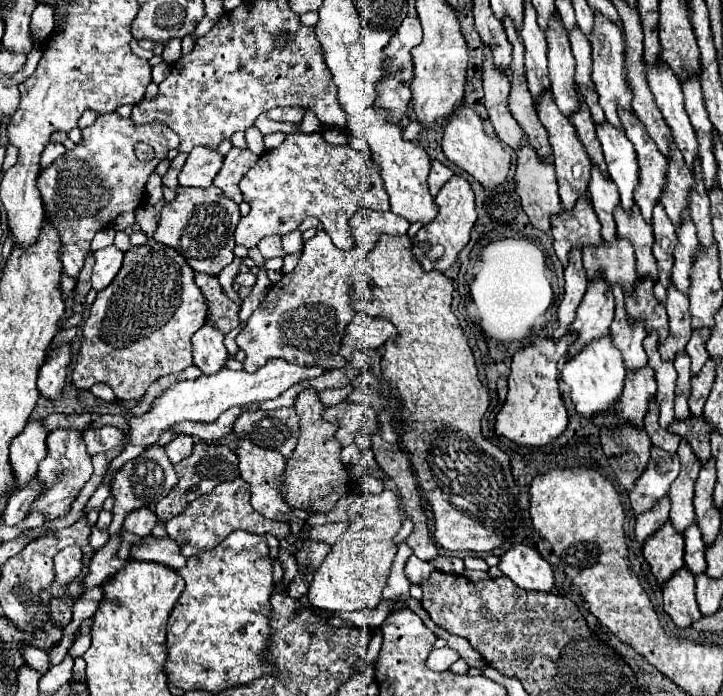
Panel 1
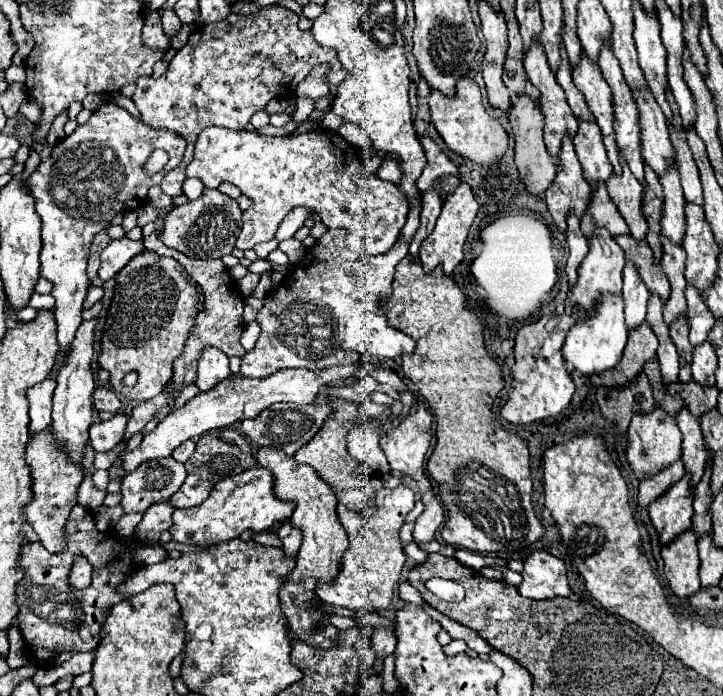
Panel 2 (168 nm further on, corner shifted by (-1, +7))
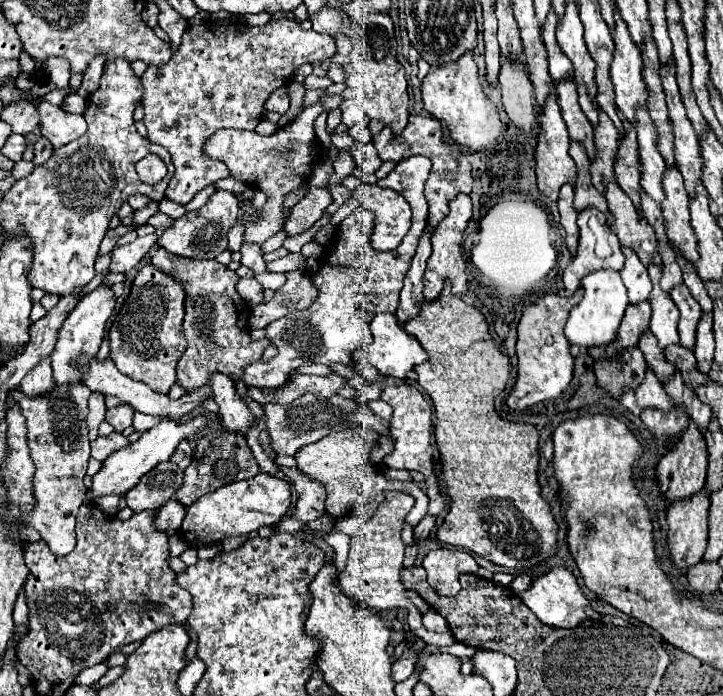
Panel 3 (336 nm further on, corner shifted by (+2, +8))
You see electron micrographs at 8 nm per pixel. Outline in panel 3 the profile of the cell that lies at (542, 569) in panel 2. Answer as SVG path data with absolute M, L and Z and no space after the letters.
M551 568L547 574L539 576L533 580L531 588L521 592L519 598L535 612L535 616L547 624L547 626L555 626L555 628L575 628L581 622L585 622L589 618L587 608L591 606L591 602L585 598L585 594L581 592L575 576L565 570L565 568Z

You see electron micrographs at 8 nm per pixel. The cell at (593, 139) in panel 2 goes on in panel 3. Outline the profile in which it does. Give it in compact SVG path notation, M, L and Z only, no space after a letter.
M561 80L557 84L559 94L559 108L563 114L563 120L569 128L571 140L583 142L589 158L595 158L595 144L593 144L593 126L583 114L579 102L577 102L577 86L571 80Z

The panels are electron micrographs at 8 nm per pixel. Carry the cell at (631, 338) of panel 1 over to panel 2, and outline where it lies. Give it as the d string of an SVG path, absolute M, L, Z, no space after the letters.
M626 263L626 267L624 267L622 297L624 297L624 315L626 315L628 331L638 329L646 319L646 305L648 305L650 293L632 263Z

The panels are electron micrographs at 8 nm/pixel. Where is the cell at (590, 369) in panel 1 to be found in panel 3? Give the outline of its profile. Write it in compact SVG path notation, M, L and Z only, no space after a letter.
M605 268L605 270L595 270L591 274L587 274L581 280L581 286L583 286L585 294L583 294L583 300L577 306L573 306L573 310L569 314L569 320L567 320L567 326L565 326L567 340L571 344L581 346L581 348L603 346L603 344L615 340L619 322L623 320L625 308L629 304L625 284L623 284L617 270L607 270Z

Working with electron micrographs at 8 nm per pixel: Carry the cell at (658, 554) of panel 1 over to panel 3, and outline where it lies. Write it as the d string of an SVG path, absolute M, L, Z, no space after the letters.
M689 420L689 426L681 432L679 440L667 450L667 454L659 460L657 466L657 480L661 486L661 492L667 502L673 502L675 498L687 498L687 494L695 494L695 490L701 490L707 476L707 444L693 420Z

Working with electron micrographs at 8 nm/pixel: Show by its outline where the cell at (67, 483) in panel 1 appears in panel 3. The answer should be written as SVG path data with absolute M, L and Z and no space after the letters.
M109 284L97 286L93 292L85 294L79 304L71 310L67 320L61 326L59 340L51 352L51 366L53 366L53 376L57 384L69 384L69 382L79 382L79 366L87 366L87 362L97 354L99 344L103 340L105 324L109 316L115 310L115 294Z

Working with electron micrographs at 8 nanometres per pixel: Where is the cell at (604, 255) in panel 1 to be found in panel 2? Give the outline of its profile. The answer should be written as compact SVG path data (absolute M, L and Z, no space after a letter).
M606 185L598 187L598 191L592 193L592 205L590 205L588 213L584 213L584 217L580 219L580 225L582 225L582 233L588 241L592 239L594 231L600 227L608 229L612 237L630 235L626 221L622 219L622 215L618 213L618 207L606 193Z

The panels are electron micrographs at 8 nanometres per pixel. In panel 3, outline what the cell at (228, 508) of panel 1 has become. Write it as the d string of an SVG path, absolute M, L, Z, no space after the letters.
M259 472L251 480L221 486L219 490L191 504L187 508L187 516L181 526L181 536L185 538L189 546L207 546L207 544L221 542L223 538L249 534L259 530L261 526L271 526L279 522L289 512L289 504L291 504L289 482L277 476Z

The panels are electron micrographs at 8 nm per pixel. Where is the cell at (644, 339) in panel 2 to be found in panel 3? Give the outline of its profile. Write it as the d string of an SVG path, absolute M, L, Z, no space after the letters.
M643 300L639 304L629 304L623 316L623 322L619 324L617 336L611 344L607 346L591 346L589 354L599 360L599 358L613 358L619 350L625 350L627 346L635 346L641 338L641 332L649 328L651 320L651 304L649 300Z

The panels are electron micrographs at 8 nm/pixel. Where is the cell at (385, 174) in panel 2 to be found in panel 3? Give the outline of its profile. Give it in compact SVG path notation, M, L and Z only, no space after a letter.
M411 156L401 160L395 170L378 180L379 186L389 186L399 192L411 206L411 230L405 234L403 242L391 252L375 252L371 244L371 234L375 228L375 214L367 208L357 208L349 218L341 222L341 242L337 242L335 252L323 260L317 276L313 276L319 288L317 302L301 312L291 312L275 322L271 322L265 332L267 338L277 346L279 354L269 362L253 362L247 366L243 378L251 386L281 386L295 368L301 364L349 364L347 358L362 345L373 341L369 329L371 320L379 312L395 312L399 306L399 292L403 288L403 278L415 256L419 238L427 224L427 200L423 196L425 180L431 172L431 160L423 156Z

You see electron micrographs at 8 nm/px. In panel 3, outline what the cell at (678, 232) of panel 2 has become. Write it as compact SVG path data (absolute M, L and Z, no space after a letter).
M647 110L635 112L635 130L639 142L639 160L641 160L641 186L643 190L655 198L655 202L663 202L663 170L665 160L655 146L655 126L651 126L651 118Z

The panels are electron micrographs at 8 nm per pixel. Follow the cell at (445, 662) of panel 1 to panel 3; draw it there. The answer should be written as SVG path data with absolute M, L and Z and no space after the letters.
M385 492L385 500L379 504L373 518L369 518L357 532L351 536L351 550L345 570L339 574L339 588L345 596L357 598L365 602L373 610L393 610L393 608L407 608L408 624L410 630L417 632L419 638L425 640L425 644L433 646L451 646L455 644L455 638L451 632L437 634L429 632L422 624L422 615L415 604L407 598L407 590L401 582L401 568L403 568L403 554L405 544L401 540L401 528L405 522L405 516L413 508L415 500L413 496L405 492Z

